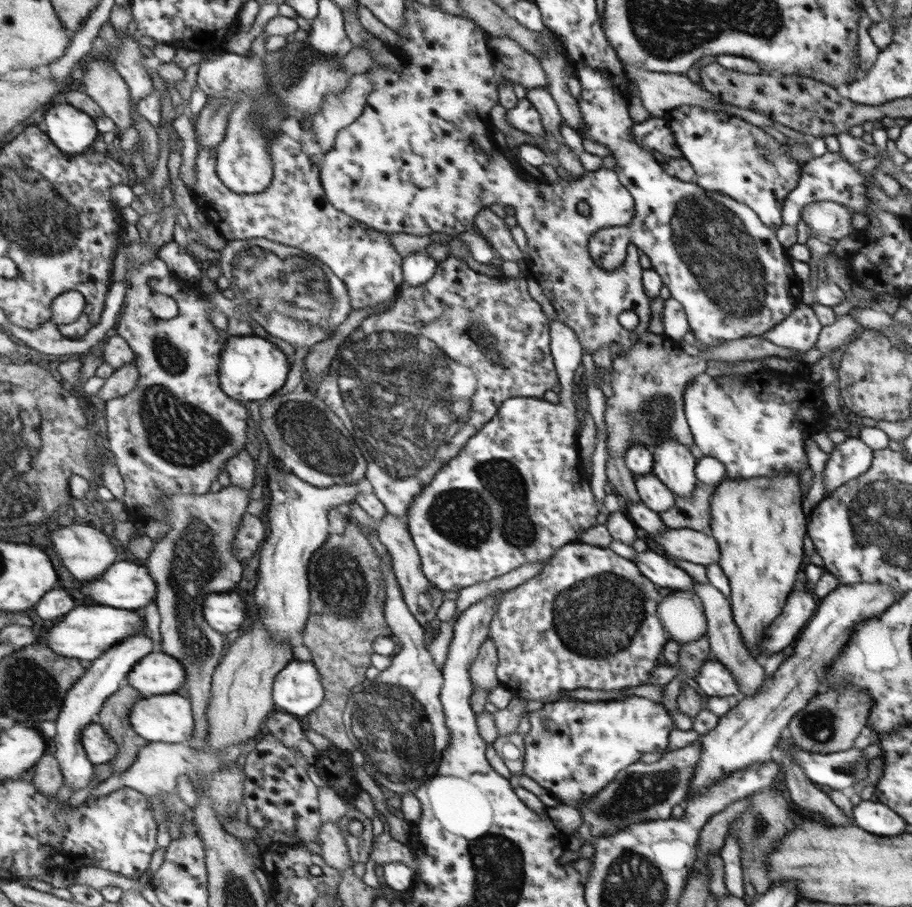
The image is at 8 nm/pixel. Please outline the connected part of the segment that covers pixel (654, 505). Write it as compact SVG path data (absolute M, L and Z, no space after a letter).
M653 473L635 476L635 484L641 501L658 514L666 512L676 504L676 494Z

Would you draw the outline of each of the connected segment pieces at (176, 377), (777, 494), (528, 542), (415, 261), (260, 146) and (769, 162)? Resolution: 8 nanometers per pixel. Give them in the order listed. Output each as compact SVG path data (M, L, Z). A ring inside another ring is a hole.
M161 259L148 262L140 269L133 264L126 279L130 281L130 290L115 332L126 338L134 348L142 375L138 387L132 393L106 402L110 449L126 481L128 494L123 502L130 511L129 520L134 523L150 519L164 522L168 519L168 506L164 504L164 497L180 493L207 495L212 490L212 484L227 470L230 460L248 448L250 414L246 405L226 394L222 386L222 357L229 340L227 334L212 322L212 314L221 310L206 292L199 293L202 285L182 281L169 264ZM158 292L179 300L179 316L172 320L160 320L152 312L150 302Z
M788 473L785 477L768 479L728 479L714 487L712 498L712 536L720 548L718 563L728 577L733 618L737 624L745 647L757 658L761 656L762 642L766 640L766 630L781 616L784 602L794 588L796 576L804 558L804 534L806 534L806 518L800 506L800 480L796 474Z
M558 317L554 321L550 321L550 335L553 336L553 355L554 362L557 365L558 378L562 384L560 392L560 401L557 404L534 397L514 397L505 400L501 408L498 409L497 416L486 422L484 426L470 440L462 451L456 457L444 464L442 470L438 472L433 481L418 493L417 498L413 502L409 510L409 520L407 526L414 544L419 552L420 562L422 564L422 572L424 576L444 592L459 592L463 588L474 586L484 582L490 582L493 578L502 577L506 573L512 572L514 569L522 568L522 565L530 564L534 561L546 561L556 554L557 550L568 545L568 542L578 542L580 534L584 530L588 530L590 526L596 524L596 516L602 510L598 507L597 496L593 490L590 490L588 478L584 476L582 468L580 468L580 456L578 456L578 446L576 446L576 434L580 428L580 418L576 416L550 416L550 410L558 410L560 414L564 412L564 408L574 408L574 400L572 398L572 386L576 377L576 370L582 362L583 348L576 334L566 324L562 323Z
M428 247L412 252L403 261L403 286L423 285L432 278L438 268L439 262L430 256Z
M217 51L212 52L200 65L196 87L206 92L207 102L214 97L228 97L234 101L228 134L218 146L218 170L222 180L240 195L265 192L276 176L270 137L282 131L280 122L289 116L286 102L272 92L266 62L256 56Z
M679 106L665 116L666 125L674 133L674 141L682 151L684 158L692 165L696 173L696 183L708 192L718 192L726 197L745 203L756 211L766 227L779 230L784 225L782 220L783 207L788 194L797 189L798 162L790 158L790 150L778 140L764 132L760 127L752 125L740 117L712 111L698 106Z

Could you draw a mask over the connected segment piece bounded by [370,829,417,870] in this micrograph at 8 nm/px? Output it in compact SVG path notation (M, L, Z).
M387 829L375 836L373 841L370 858L374 860L376 868L383 868L384 864L388 862L401 862L412 870L417 868L415 856L410 846L395 840Z

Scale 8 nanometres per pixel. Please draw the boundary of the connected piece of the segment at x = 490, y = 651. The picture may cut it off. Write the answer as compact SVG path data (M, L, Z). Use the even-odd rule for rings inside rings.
M492 638L482 643L478 656L472 661L469 668L469 676L480 689L490 692L500 686L496 675L496 667L498 664L496 645Z

